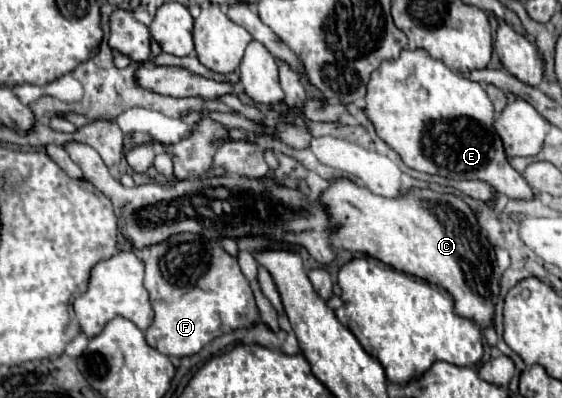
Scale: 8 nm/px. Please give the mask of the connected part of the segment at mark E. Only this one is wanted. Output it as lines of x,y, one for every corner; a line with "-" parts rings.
404,49
398,59
384,61
370,75
370,81
366,85
364,111
372,121
378,137
386,141
408,167
448,179
482,179
510,199
534,197
532,187
522,179
518,171
510,167
502,141
496,137
496,131
492,127
494,107
486,91
480,87
480,83
470,81
466,75
450,71
440,59
430,57
424,49

